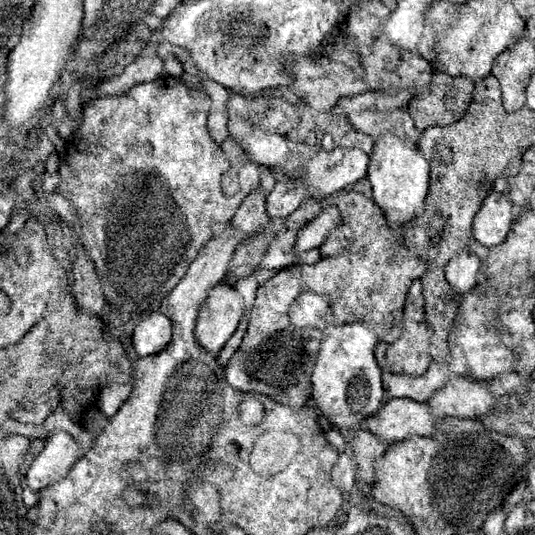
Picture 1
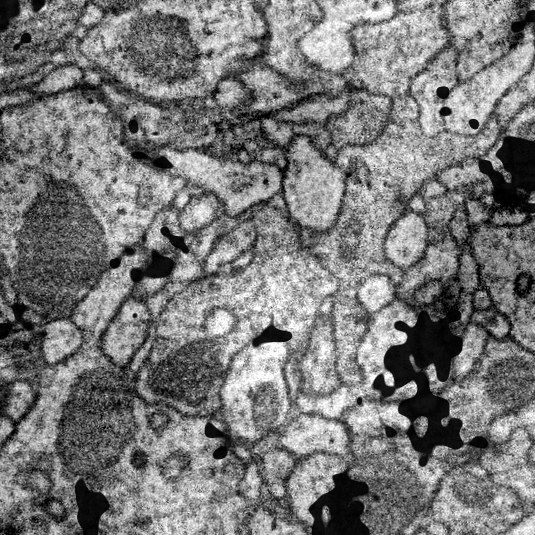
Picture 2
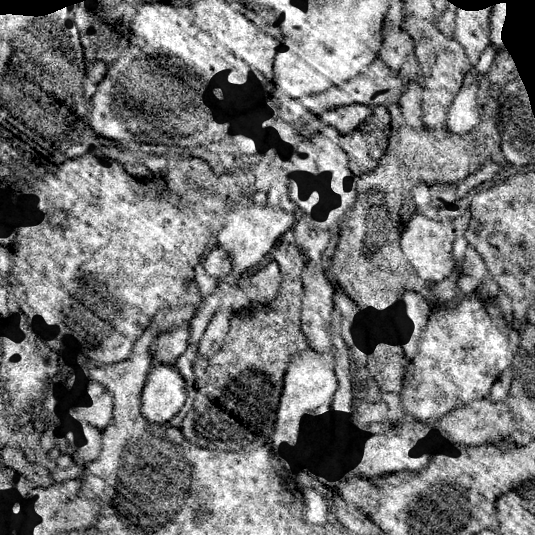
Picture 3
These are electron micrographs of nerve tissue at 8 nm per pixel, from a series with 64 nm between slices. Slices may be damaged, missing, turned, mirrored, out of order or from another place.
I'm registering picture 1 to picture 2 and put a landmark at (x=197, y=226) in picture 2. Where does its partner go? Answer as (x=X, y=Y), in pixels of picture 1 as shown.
(x=283, y=213)

